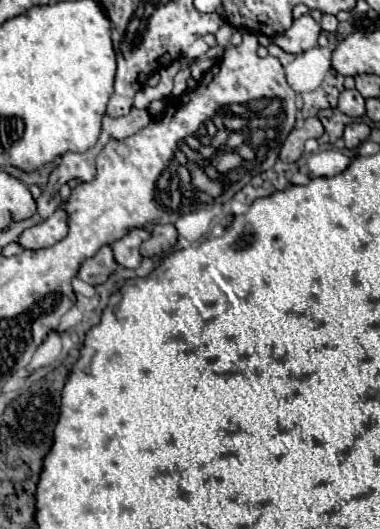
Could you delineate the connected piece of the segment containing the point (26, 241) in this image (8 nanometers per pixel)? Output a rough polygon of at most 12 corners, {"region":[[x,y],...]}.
{"region":[[68,215],[52,217],[20,235],[24,249],[52,247],[68,233]]}

